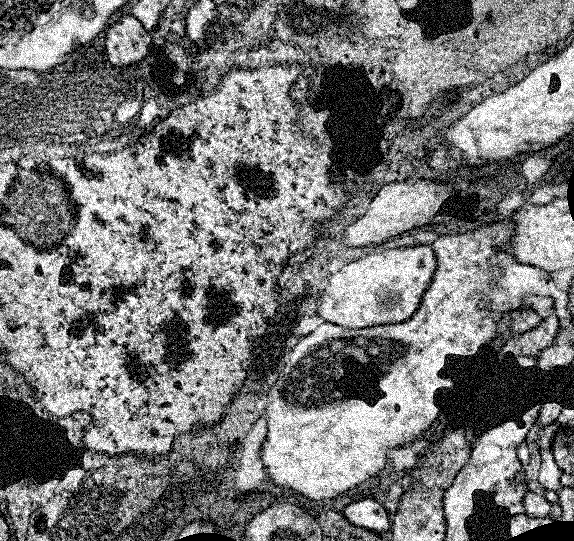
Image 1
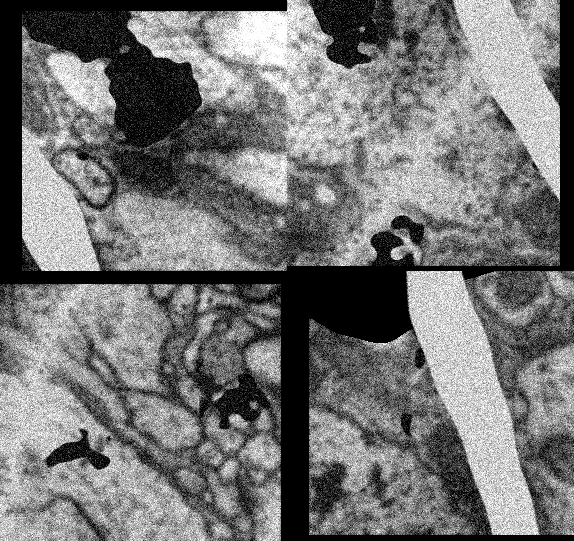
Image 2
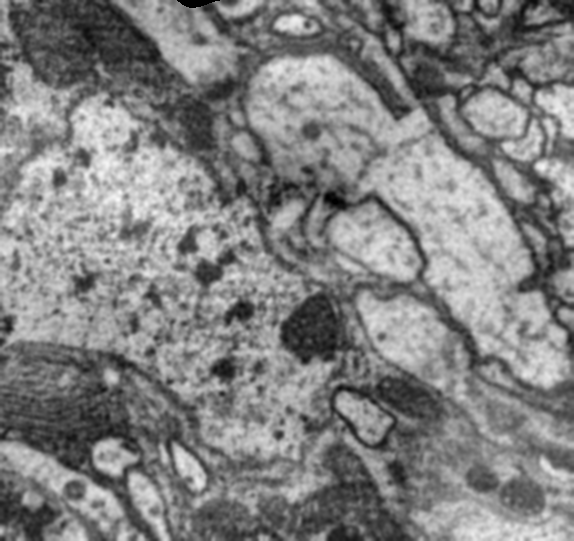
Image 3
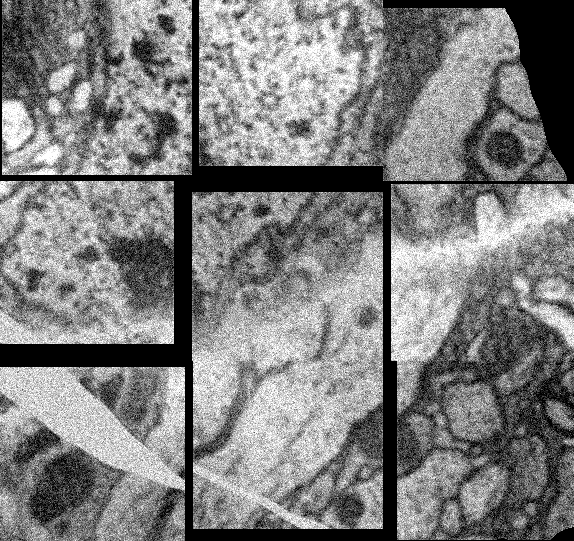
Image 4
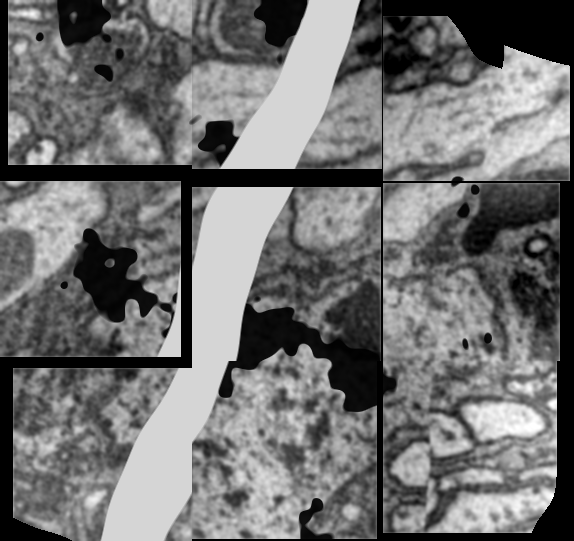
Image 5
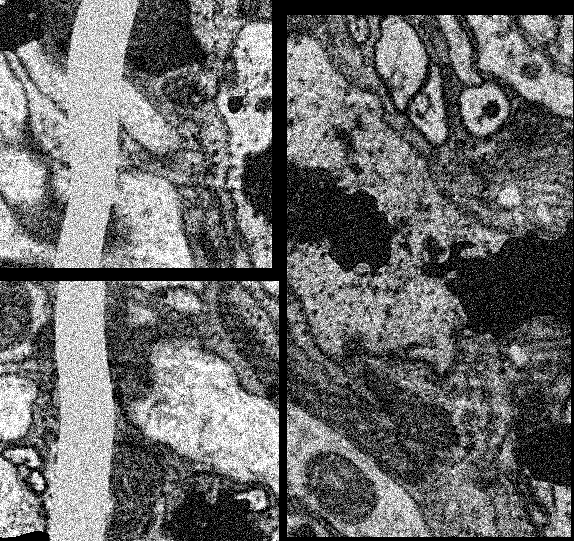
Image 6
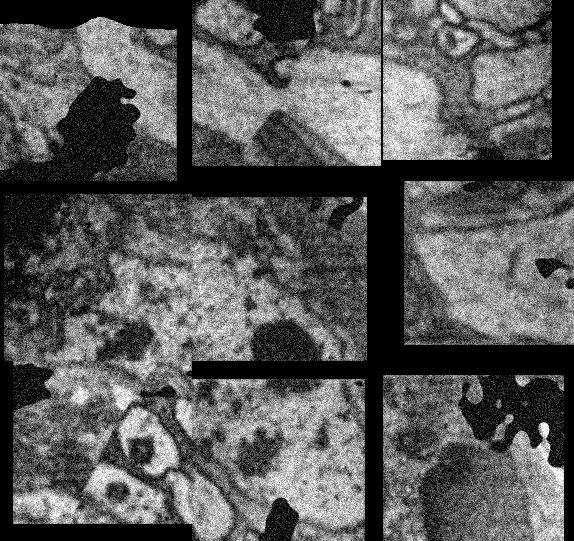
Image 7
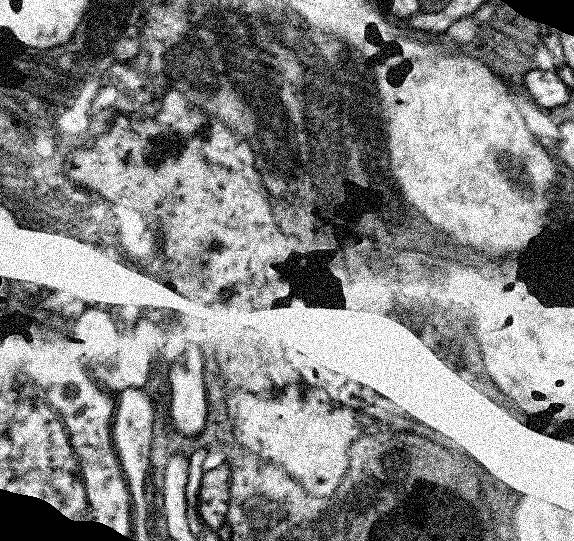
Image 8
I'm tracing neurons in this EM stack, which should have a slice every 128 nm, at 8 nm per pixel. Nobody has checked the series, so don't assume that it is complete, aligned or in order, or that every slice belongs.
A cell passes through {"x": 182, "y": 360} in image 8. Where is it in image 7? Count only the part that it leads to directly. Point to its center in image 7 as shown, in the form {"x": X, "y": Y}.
{"x": 207, "y": 510}

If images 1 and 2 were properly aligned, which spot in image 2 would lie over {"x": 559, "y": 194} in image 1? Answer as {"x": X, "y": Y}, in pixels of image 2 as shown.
{"x": 243, "y": 74}

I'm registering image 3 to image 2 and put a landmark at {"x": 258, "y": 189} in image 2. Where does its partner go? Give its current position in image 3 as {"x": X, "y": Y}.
{"x": 535, "y": 429}

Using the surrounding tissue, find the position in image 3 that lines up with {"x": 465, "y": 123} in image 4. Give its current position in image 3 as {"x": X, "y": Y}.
{"x": 198, "y": 15}

